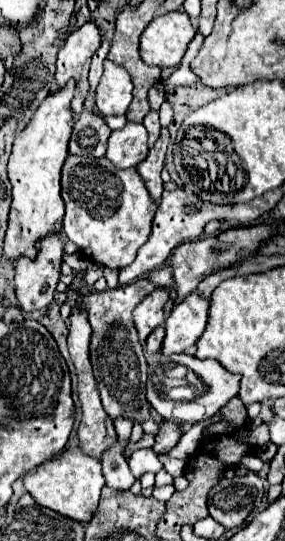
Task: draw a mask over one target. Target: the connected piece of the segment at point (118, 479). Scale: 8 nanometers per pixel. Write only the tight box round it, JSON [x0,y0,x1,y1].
[102,443,136,491]

